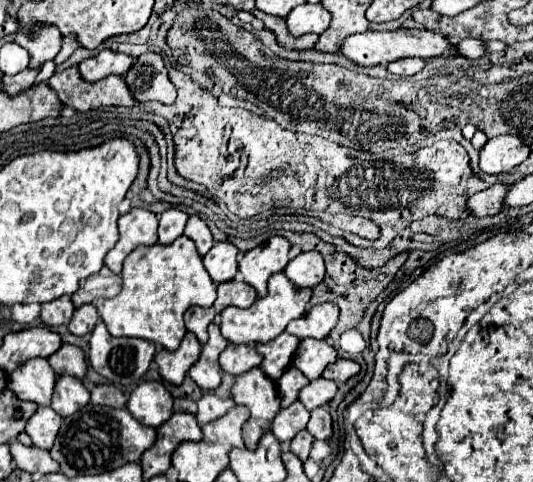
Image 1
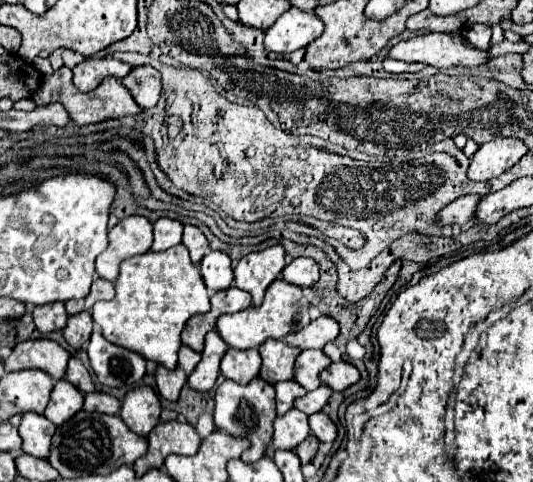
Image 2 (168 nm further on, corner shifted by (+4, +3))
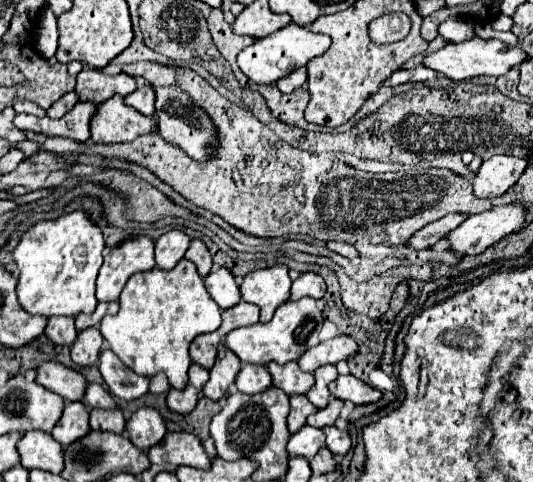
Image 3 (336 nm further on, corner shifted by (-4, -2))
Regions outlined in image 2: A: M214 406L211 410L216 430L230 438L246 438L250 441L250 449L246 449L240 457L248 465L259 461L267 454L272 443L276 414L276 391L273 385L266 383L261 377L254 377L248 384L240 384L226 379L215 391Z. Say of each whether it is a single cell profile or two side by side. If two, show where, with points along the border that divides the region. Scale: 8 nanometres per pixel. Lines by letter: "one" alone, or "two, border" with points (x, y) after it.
A: one

